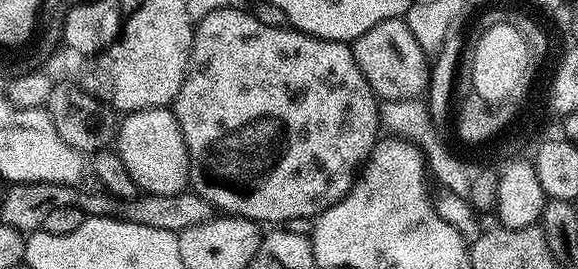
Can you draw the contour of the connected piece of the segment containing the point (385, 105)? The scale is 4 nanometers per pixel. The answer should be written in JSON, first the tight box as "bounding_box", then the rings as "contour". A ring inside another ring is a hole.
{"bounding_box":[378,98,481,200],"contour":[[[416,98],[407,100],[382,100],[378,104],[378,113],[381,117],[381,125],[393,131],[394,136],[415,145],[422,152],[430,176],[437,179],[438,183],[448,193],[459,195],[468,200],[471,191],[472,180],[479,175],[481,167],[469,161],[463,161],[441,141],[438,128],[430,117],[428,104]]]}

